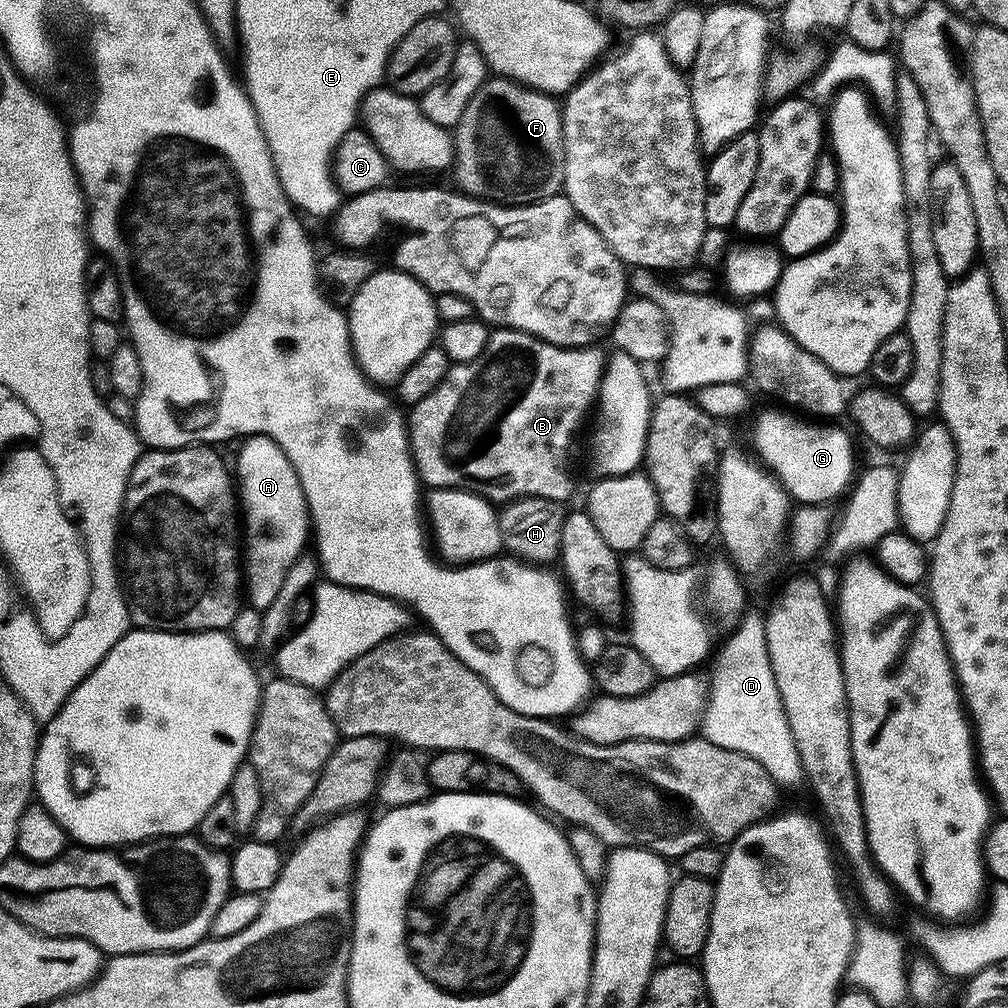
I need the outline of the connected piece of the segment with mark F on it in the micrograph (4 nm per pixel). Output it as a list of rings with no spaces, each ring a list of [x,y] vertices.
[[[489,79],[474,94],[462,122],[454,129],[456,142],[455,187],[473,200],[487,200],[505,208],[530,208],[564,192],[566,150],[564,149],[564,114],[555,95],[526,88],[515,80]]]

